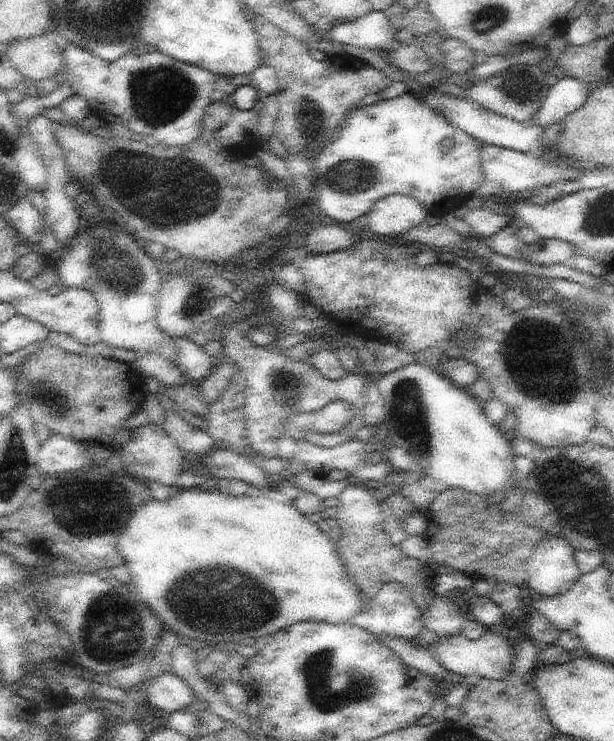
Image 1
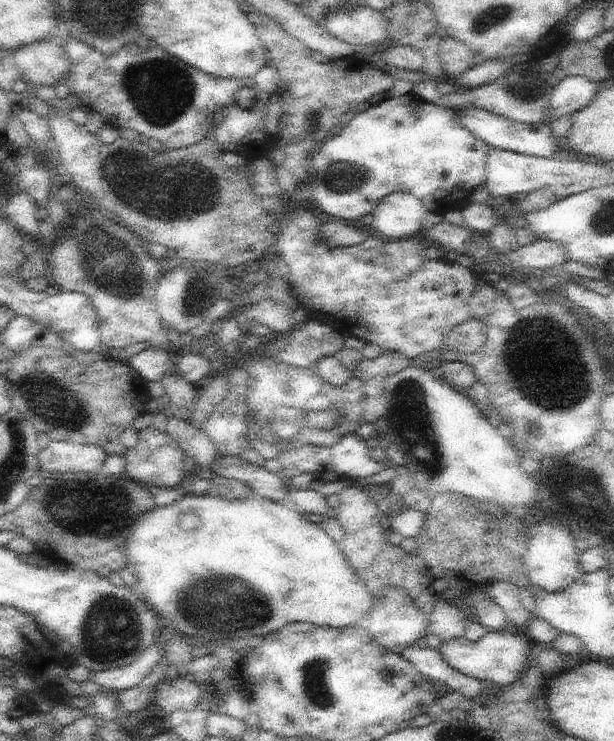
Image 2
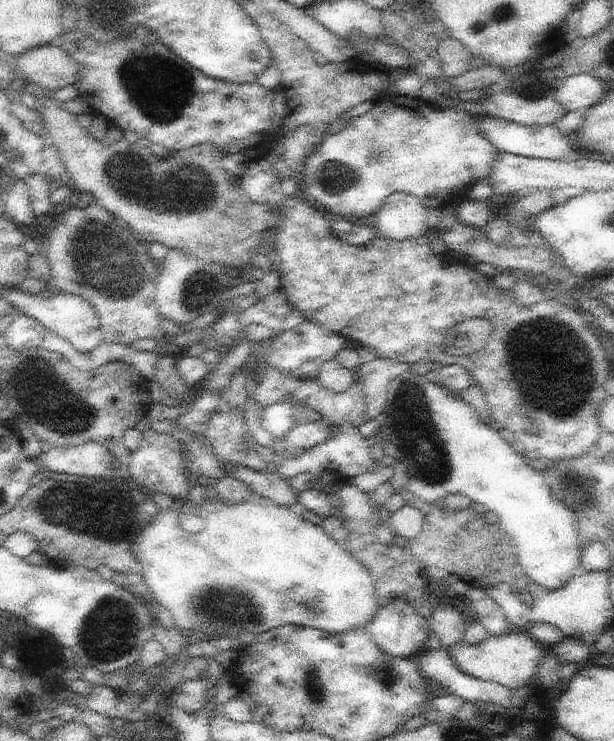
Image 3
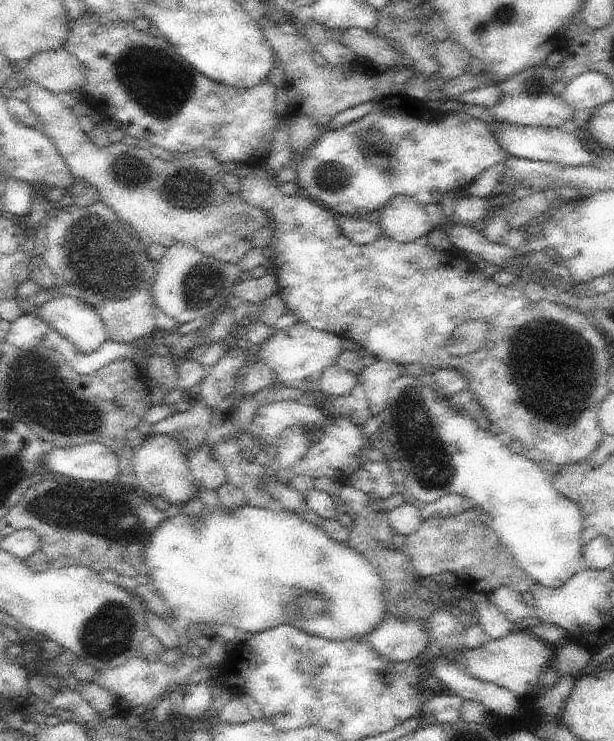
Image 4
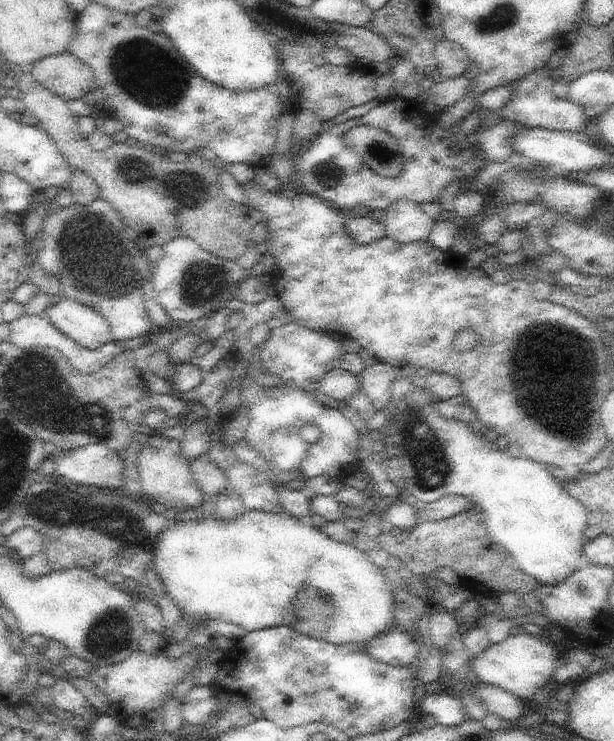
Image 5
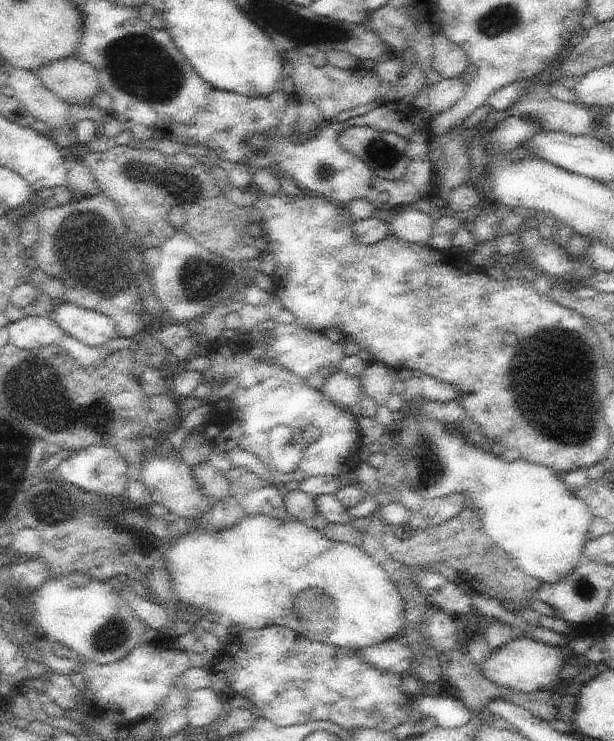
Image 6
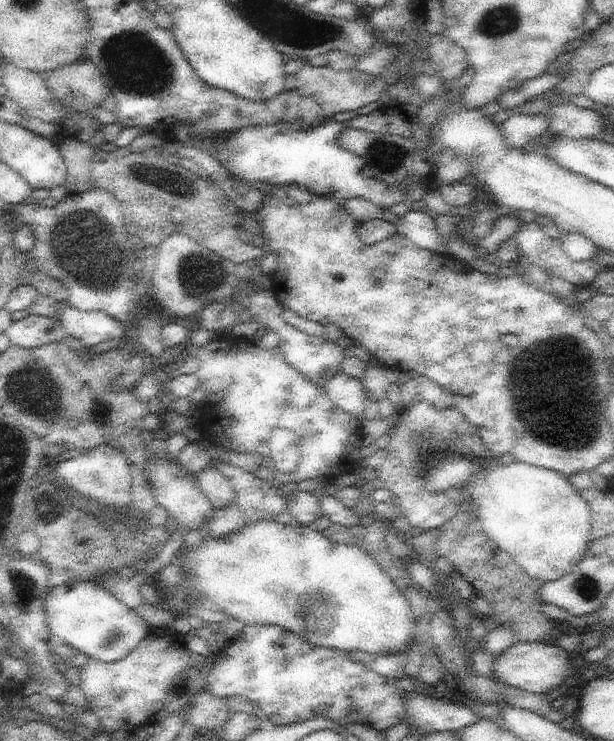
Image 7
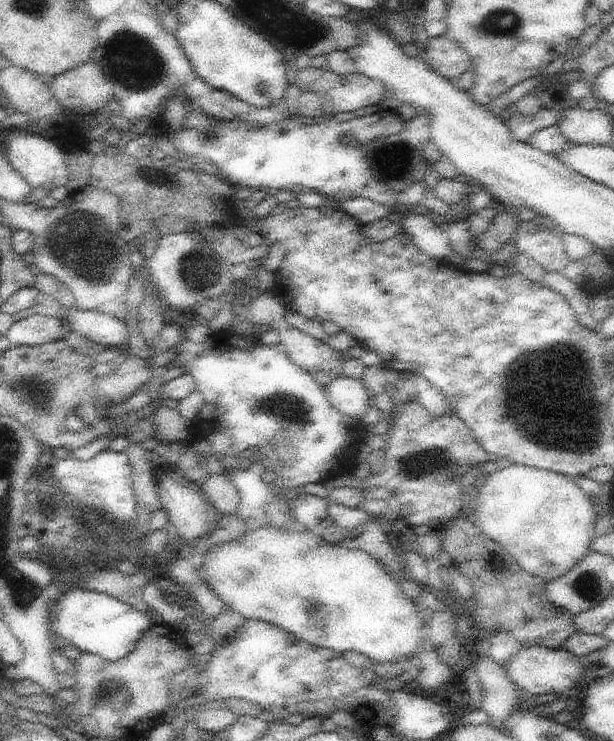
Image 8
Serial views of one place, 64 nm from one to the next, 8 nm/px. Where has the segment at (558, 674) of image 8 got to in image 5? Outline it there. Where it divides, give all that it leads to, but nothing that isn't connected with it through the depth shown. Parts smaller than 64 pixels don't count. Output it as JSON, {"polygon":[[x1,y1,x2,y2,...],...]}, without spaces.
{"polygon":[[518,634,511,635,505,642,491,645,484,655,471,661,480,681,498,686,524,700,538,693,554,677,559,658,552,642,530,634]]}

